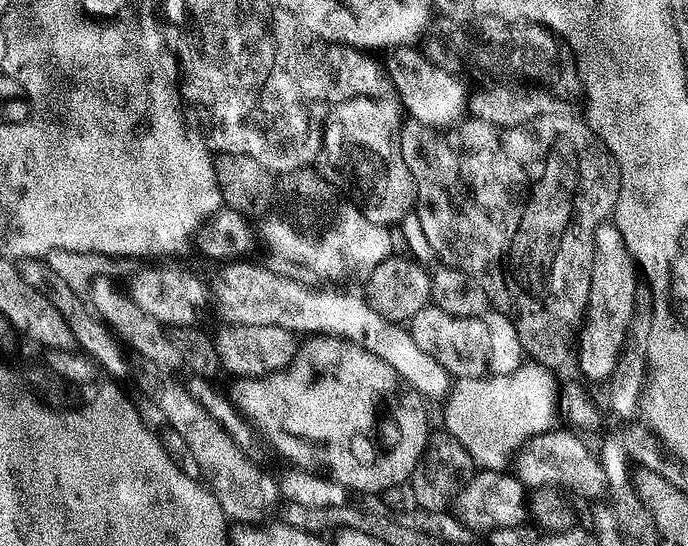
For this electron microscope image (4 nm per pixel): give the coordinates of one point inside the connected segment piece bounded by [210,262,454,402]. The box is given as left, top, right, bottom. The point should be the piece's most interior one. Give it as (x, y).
(248, 294)

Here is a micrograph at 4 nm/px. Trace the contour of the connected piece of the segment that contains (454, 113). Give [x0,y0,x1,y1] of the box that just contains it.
[390,50,470,130]

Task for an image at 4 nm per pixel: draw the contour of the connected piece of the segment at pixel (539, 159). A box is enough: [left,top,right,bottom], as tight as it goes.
[400,110,620,370]

